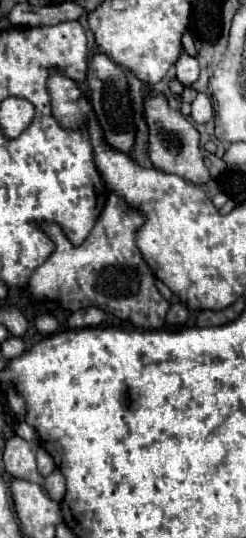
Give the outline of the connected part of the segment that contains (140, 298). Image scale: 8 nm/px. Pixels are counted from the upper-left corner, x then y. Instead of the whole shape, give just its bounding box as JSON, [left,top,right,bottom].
[30,193,168,329]

